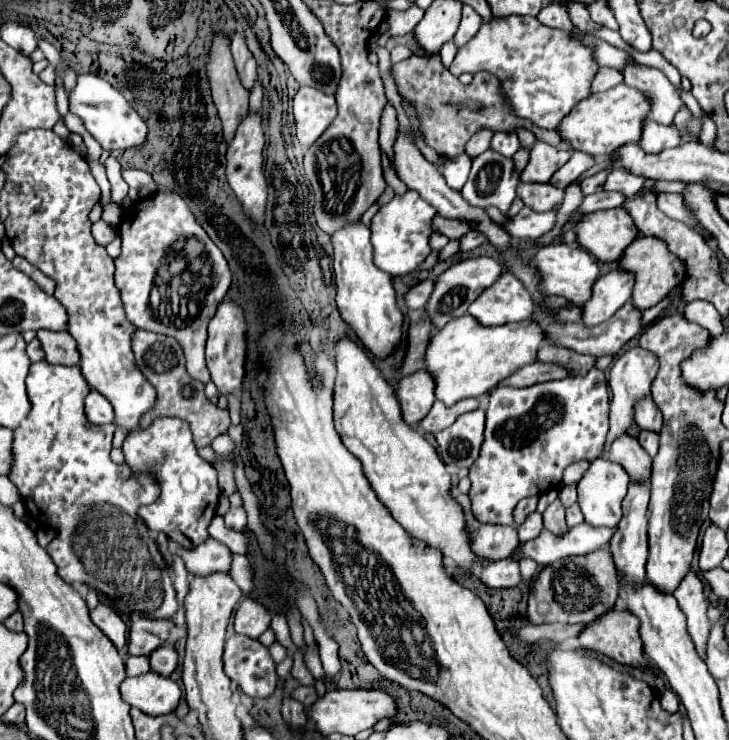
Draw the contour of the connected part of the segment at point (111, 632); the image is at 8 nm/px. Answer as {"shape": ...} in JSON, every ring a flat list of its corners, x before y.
{"shape":[[99,603,91,611,91,621,113,641,113,645,121,651,127,643,127,625,123,617,105,603]]}

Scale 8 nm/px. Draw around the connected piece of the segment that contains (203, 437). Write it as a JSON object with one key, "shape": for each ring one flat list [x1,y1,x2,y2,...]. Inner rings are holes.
{"shape":[[137,329,133,333,131,347,133,347,133,355,135,355,139,371,157,391,157,405,153,407,153,411,143,415,141,429,147,429,157,417,179,417,189,423,189,429,193,433,193,441,197,447,209,447,215,437,227,433,227,429,231,425,229,413,221,411,217,405,209,403,209,399,203,393,203,383,187,375,185,355,173,337]]}

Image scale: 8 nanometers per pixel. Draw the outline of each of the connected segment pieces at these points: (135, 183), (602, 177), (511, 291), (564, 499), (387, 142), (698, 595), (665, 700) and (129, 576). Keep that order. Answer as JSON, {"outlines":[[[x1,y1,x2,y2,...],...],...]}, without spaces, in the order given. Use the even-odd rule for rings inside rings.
{"outlines":[[[125,169,123,171,123,179,127,181,129,187,133,189,149,189,149,191,157,191,157,183,151,179,149,173,145,171,137,171,137,169]],[[599,171,599,173,591,175,591,177,585,177,585,179,581,181,583,193,585,193,585,195,593,195,593,193,597,193,597,191,603,191,603,185,605,185,605,181,607,181,607,175,609,175,609,171]],[[503,273,471,305,469,313,483,325,495,327,513,321,529,321,535,305,525,285,511,273]],[[565,485,561,491,559,491,559,499,563,503,563,507,571,507,575,501,577,501,577,485]],[[387,101,385,113,381,113,381,127,379,127,379,145,387,151,389,159,393,159,393,143,397,135,397,111,395,107]],[[689,571,685,575,685,579,675,589,673,595,677,597,679,607,687,617,687,629,689,629,693,643,697,645,697,653,701,657,705,657,705,641,709,637,709,627,711,627,711,621,707,619,707,605,709,603,703,593,703,583,695,575,695,571]],[[667,689,667,691,661,695,661,707,665,707,665,709,671,711,671,713,677,713,677,711,679,711,679,699,677,699,677,695,675,695,671,689]],[[45,359,31,365,31,371,27,375,31,413,27,421,15,429,13,469,9,479,17,485,21,499,25,499,27,511,33,517,47,519,57,531,57,537,53,543,49,543,47,553,57,565,63,581,89,585,91,589,107,595,121,613,141,613,149,619,169,619,177,611,171,575,163,567,163,557,159,555,155,541,149,537,147,527,135,517,135,509,153,503,159,497,159,489,149,477,137,479,131,469,125,467,125,463,117,465,109,459,115,425,89,423,83,411,83,401,89,391,91,389,79,367,51,365],[145,541,151,541,151,551]]]}

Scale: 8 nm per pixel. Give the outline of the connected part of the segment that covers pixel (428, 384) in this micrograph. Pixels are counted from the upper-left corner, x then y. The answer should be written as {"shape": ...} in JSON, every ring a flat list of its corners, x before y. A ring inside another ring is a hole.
{"shape":[[417,371,407,375,397,385,397,401,401,405,401,415,405,423,417,425,431,409,435,401,435,383,427,371]]}

